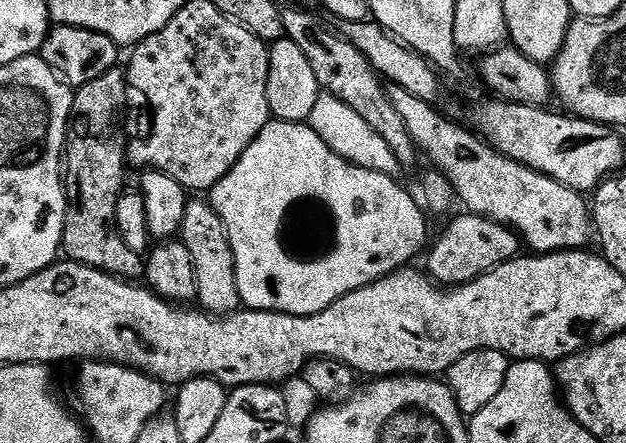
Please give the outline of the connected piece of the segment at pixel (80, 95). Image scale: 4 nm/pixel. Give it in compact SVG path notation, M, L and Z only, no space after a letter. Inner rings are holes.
M118 66L107 70L103 78L95 78L95 82L87 82L87 86L73 93L63 161L69 212L65 216L65 233L61 242L68 259L137 282L145 275L145 260L142 253L127 247L123 234L119 234L119 226L115 226L115 206L127 188L127 136L123 131L123 113L127 108L125 95L128 89L126 69Z

